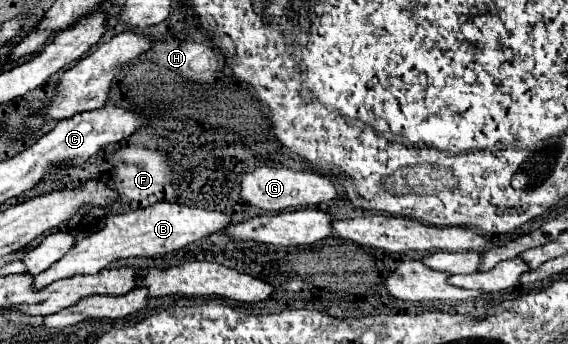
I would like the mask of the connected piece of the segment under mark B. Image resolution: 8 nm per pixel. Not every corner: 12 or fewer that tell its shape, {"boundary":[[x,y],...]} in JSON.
{"boundary":[[156,202],[114,214],[36,288],[96,274],[116,258],[174,252],[232,222]]}

